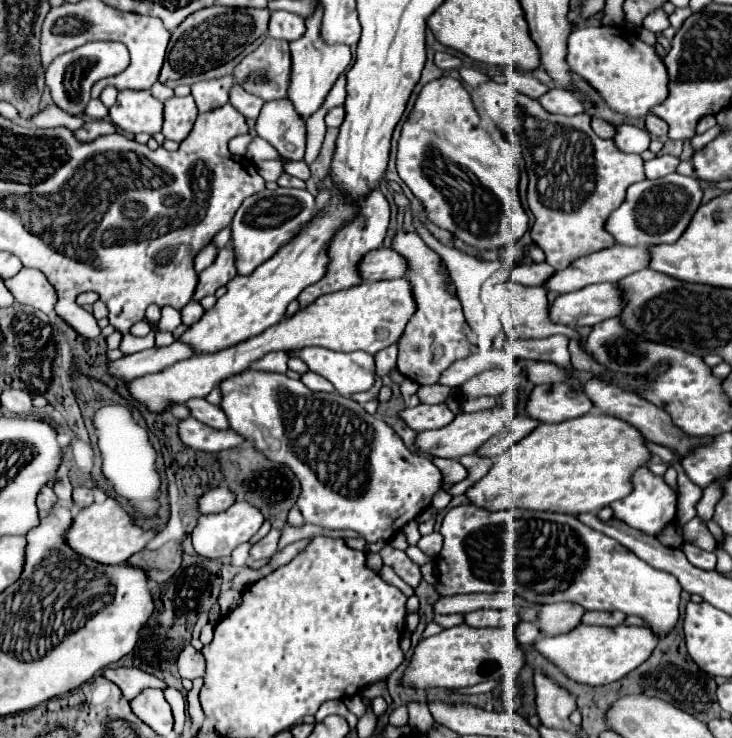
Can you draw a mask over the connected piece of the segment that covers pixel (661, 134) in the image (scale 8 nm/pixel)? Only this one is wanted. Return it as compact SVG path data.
M648 115L648 117L646 117L646 131L648 131L652 137L656 137L656 139L666 139L668 125L666 125L666 121L662 121L660 117Z

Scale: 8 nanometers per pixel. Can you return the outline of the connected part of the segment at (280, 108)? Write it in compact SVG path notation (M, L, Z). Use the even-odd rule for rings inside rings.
M288 99L268 101L256 121L256 131L286 159L300 161L304 157L306 125Z

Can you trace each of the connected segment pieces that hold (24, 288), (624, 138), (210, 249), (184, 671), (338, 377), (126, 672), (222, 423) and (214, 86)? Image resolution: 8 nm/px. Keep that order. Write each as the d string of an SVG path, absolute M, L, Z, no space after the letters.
M24 267L18 275L4 281L14 299L22 305L30 305L44 313L52 313L56 307L56 289L38 269Z
M620 125L618 133L614 137L614 143L622 147L622 151L630 153L642 153L650 145L650 135L646 131L640 131L634 125Z
M210 241L208 245L204 245L204 247L196 253L196 257L194 257L194 269L196 269L198 273L200 273L200 271L204 271L208 265L212 265L212 263L214 263L216 255L218 255L218 249L216 249L214 241Z
M192 645L184 647L184 651L178 657L178 669L184 679L196 679L206 673L206 661L200 651L196 651Z
M322 347L291 351L290 358L302 359L310 371L326 377L340 395L370 391L374 387L374 357L366 351L334 353Z
M136 667L104 669L100 675L104 675L106 679L110 679L112 683L116 683L128 701L134 699L146 687L158 687L158 689L166 687L166 683L162 679L150 675L150 673L142 671L142 669L136 669Z
M190 399L186 405L190 407L192 417L196 417L202 423L206 423L208 427L218 429L218 431L230 429L224 411L220 407L216 407L216 405L212 405L212 403L208 403L206 399Z
M224 75L218 79L208 79L192 85L192 97L198 105L198 111L212 111L216 107L222 107L228 103L230 89L236 85L232 75Z

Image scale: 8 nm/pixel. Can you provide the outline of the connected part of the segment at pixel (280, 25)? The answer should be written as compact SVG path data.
M288 11L272 13L270 23L268 23L268 35L276 37L276 39L294 41L300 35L304 35L304 19L296 13L288 13Z

